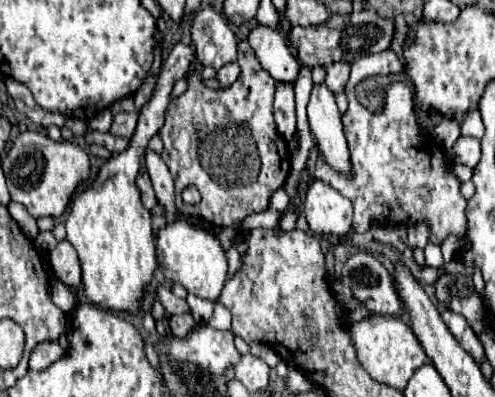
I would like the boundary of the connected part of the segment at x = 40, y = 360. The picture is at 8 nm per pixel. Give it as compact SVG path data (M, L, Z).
M44 342L36 346L36 350L30 356L30 370L42 370L54 364L54 360L60 360L64 356L64 350L58 342Z

